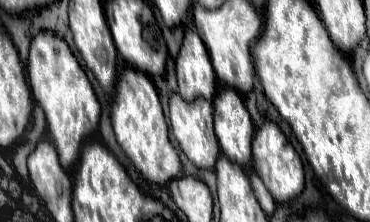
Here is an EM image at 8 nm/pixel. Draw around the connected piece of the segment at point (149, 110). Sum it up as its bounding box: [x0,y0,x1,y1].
[112,68,182,184]

